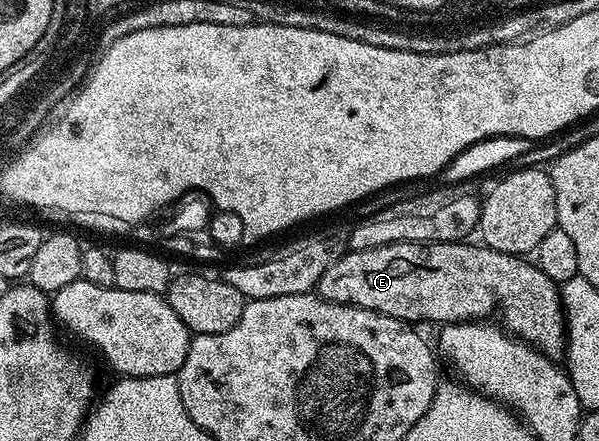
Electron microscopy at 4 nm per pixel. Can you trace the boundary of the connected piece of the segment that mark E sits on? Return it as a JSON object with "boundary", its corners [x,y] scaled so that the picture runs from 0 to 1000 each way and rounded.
{"boundary":[[[790,546],[770,549],[651,549],[634,562],[584,567],[551,601],[534,626],[529,669],[543,685],[614,698],[641,717],[666,721],[669,730],[790,730],[811,726],[826,712],[830,737],[846,757],[880,776],[903,803],[927,816],[940,810],[945,791],[945,714],[938,701],[933,642],[925,639],[890,592],[863,576],[828,571]]]}

